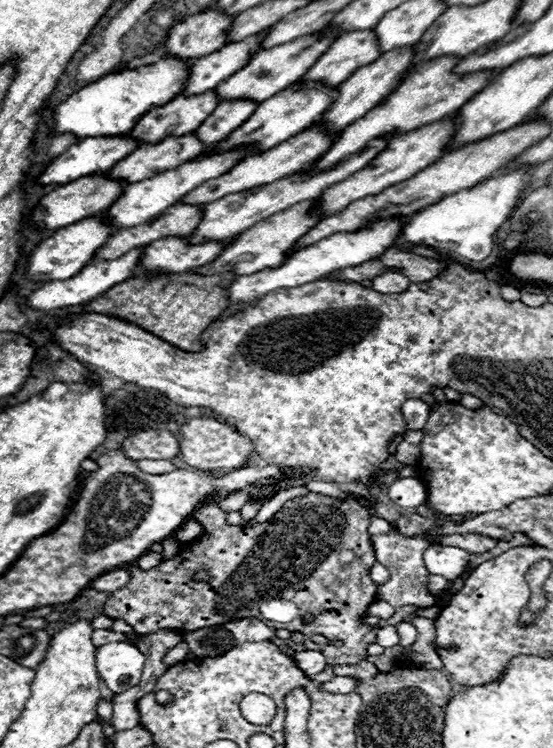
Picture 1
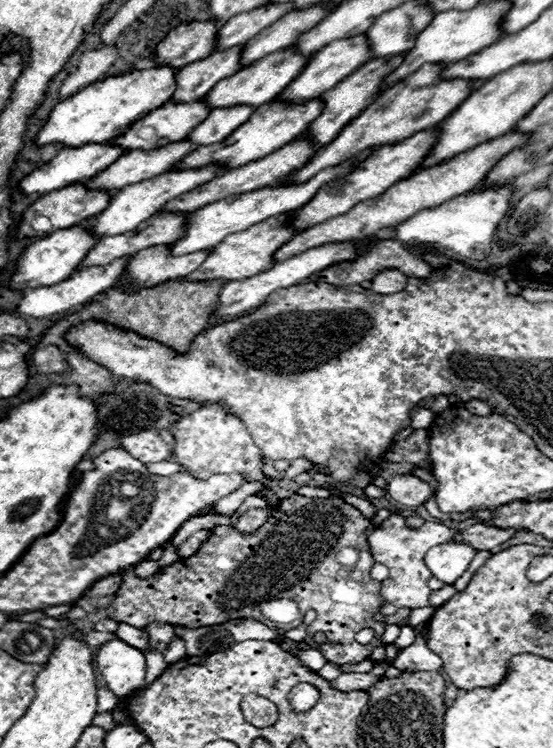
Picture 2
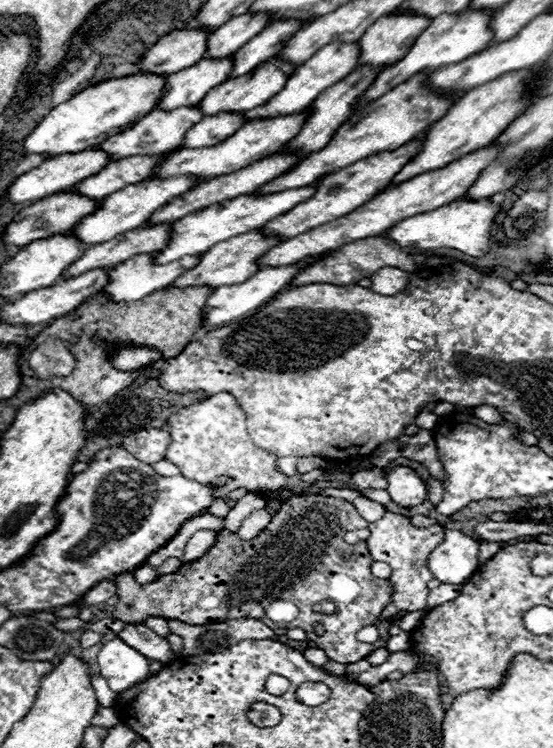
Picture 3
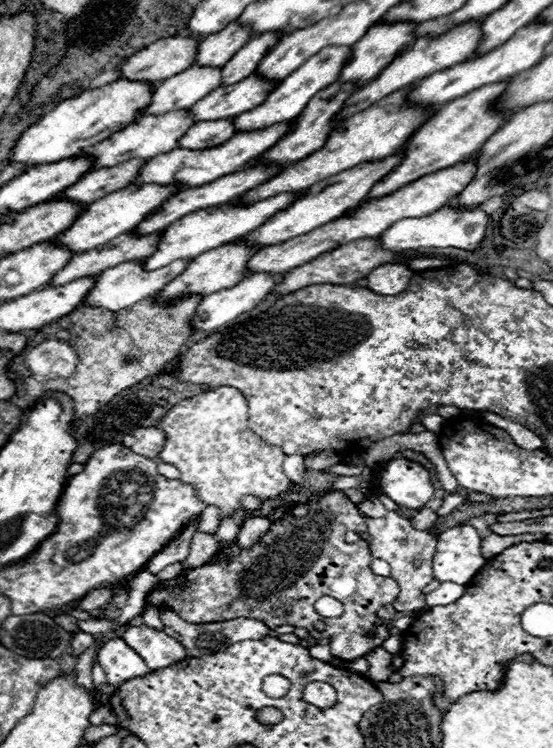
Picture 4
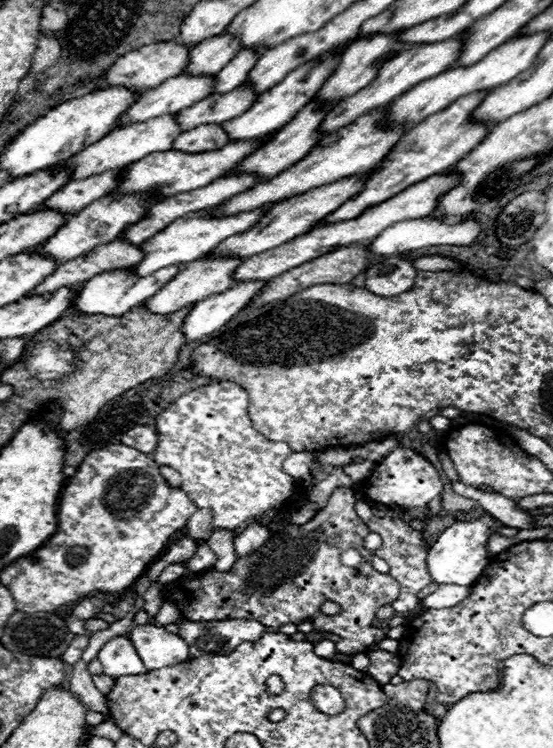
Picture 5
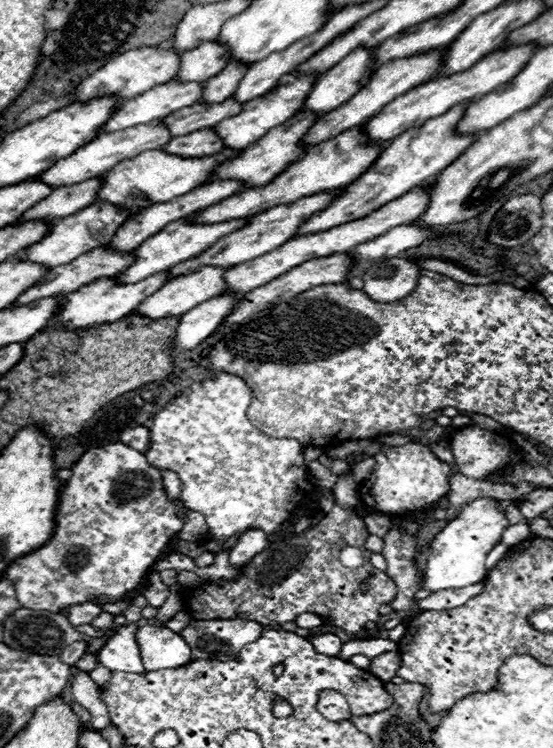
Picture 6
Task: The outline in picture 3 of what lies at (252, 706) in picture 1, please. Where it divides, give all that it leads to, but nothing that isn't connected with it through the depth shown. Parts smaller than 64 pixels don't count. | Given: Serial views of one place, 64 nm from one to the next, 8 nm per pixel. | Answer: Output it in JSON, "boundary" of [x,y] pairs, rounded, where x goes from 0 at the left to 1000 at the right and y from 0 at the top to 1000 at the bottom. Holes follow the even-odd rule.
{"boundary":[[[470,939],[470,941],[459,941],[452,960],[456,960],[456,968],[463,971],[499,971],[510,963],[510,955],[503,952],[503,947]]]}

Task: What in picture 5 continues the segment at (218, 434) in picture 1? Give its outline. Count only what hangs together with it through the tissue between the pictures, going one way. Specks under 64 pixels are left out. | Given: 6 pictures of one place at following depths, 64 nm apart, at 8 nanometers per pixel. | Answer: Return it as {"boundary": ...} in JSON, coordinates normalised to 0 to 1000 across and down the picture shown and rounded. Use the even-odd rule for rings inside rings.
{"boundary":[[[398,508],[329,527],[293,553],[286,553],[278,572],[286,578],[286,596],[275,604],[275,615],[286,623],[307,623],[325,631],[329,655],[344,663],[354,679],[383,682],[387,709],[423,711],[452,701],[448,695],[488,703],[514,674],[546,652],[535,639],[510,628],[510,618],[517,610],[532,607],[532,602],[517,591],[492,591],[456,572],[448,559],[448,524],[427,511]]]}

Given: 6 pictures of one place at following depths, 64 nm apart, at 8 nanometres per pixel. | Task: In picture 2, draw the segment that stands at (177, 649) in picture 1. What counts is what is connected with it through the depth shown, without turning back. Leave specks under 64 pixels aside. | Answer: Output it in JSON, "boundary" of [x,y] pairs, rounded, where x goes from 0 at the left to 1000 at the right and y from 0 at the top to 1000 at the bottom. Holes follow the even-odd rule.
{"boundary":[[[322,850],[311,853],[311,858],[304,861],[304,866],[300,866],[300,872],[297,872],[297,882],[300,882],[304,888],[311,888],[311,885],[333,880],[333,877],[336,877],[336,864],[333,864],[329,853],[322,853]]]}

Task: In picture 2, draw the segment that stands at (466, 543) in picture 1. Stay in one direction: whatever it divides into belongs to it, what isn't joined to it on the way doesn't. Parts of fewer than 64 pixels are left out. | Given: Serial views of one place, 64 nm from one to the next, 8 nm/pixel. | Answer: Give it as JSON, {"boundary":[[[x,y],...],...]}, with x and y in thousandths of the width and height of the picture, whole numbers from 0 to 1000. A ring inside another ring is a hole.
{"boundary":[[[857,701],[835,714],[825,714],[825,722],[839,722],[854,727],[861,735],[890,735],[893,730],[922,722],[937,709],[933,706],[897,706],[882,701]]]}

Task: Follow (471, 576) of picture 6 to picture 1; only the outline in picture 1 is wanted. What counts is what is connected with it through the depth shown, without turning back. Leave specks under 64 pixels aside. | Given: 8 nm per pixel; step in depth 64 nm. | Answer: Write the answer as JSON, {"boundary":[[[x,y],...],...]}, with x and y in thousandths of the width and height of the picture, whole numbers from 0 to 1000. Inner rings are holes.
{"boundary":[[[778,730],[767,741],[767,754],[778,767],[803,770],[807,775],[825,775],[850,749],[850,738],[825,730]]]}

